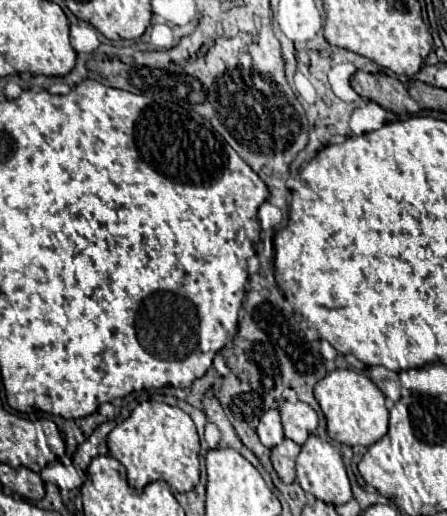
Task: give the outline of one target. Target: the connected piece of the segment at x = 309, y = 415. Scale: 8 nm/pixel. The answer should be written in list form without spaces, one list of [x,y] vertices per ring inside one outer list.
[[[287,402],[279,408],[279,412],[281,412],[285,436],[297,444],[305,444],[307,436],[313,434],[317,428],[315,410],[305,402],[295,402],[295,404]]]

